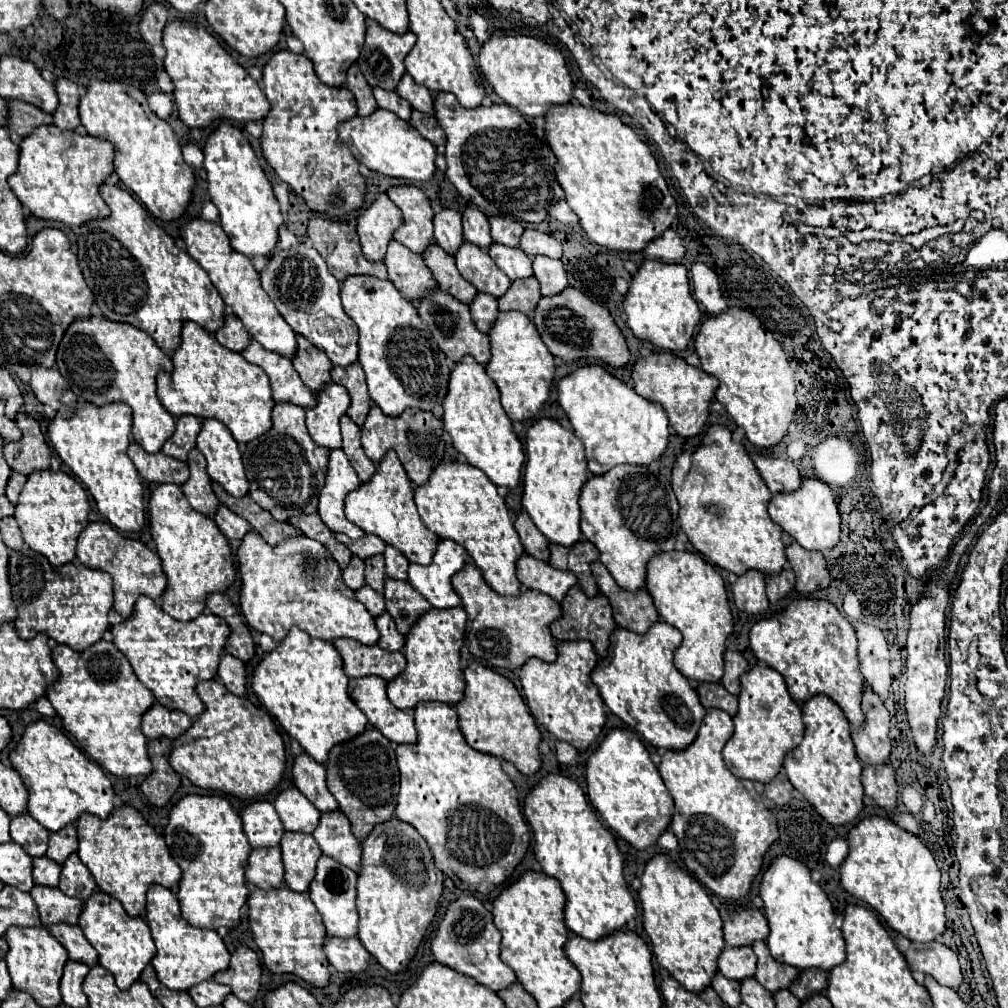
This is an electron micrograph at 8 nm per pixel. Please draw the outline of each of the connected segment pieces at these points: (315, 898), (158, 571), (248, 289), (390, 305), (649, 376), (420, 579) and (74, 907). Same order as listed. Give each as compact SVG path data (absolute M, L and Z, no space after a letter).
M322 856L316 866L316 876L310 884L310 898L324 918L328 936L352 938L358 934L358 914L356 914L356 872L334 862L330 856Z
M90 522L88 528L78 538L78 560L92 570L102 570L108 572L114 580L114 610L126 620L132 616L136 598L140 594L150 596L152 600L162 598L162 590L168 584L162 572L162 562L156 552L152 552L148 546L144 546L138 540L126 538L122 532L112 528L110 524L104 522Z
M202 218L188 220L182 226L182 240L186 242L188 254L208 272L212 284L218 288L218 292L220 292L224 304L228 306L228 310L244 322L250 336L256 342L260 342L266 350L278 352L280 356L286 356L286 358L294 358L296 348L298 348L294 330L286 324L286 320L278 314L274 302L262 290L260 276L254 270L250 258L232 250L230 242L228 242L228 236L218 226L218 222L206 222Z
M352 276L342 284L342 304L360 330L360 364L366 372L370 398L388 416L400 416L406 408L432 412L448 394L450 366L446 354L432 340L418 310L392 286L390 280Z
M660 352L640 358L634 366L632 380L636 384L636 394L664 408L664 412L670 418L670 426L676 430L678 436L694 438L704 432L710 414L710 404L718 388L718 380L714 376L706 374L700 368L692 368L682 358L670 352Z
M440 540L436 556L430 566L410 564L408 582L434 606L434 608L456 608L462 606L462 598L452 586L452 576L468 564L470 556L464 546L452 540Z
M34 886L30 896L34 898L42 926L52 926L56 922L64 922L74 926L80 918L80 910L84 908L82 900L70 898L62 894L58 888L46 888L46 886Z

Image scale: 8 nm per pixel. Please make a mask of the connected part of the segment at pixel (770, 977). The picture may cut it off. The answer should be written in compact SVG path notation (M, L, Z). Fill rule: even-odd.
M754 942L752 944L754 954L758 956L758 972L756 972L756 980L768 990L768 992L776 992L776 990L784 990L790 988L792 982L798 978L800 970L794 966L786 966L782 962L776 962L766 946L766 942Z

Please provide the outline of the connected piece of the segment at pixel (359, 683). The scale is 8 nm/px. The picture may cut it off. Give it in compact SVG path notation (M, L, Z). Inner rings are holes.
M376 676L350 680L350 696L356 706L368 716L370 724L378 728L394 744L416 742L414 714L398 710L386 696L386 682Z

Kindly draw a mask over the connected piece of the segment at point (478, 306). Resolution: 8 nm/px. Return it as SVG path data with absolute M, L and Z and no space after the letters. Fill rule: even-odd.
M478 294L470 304L470 312L472 312L472 318L474 318L478 330L488 334L488 330L492 328L492 322L496 322L498 300L492 298L490 294Z

